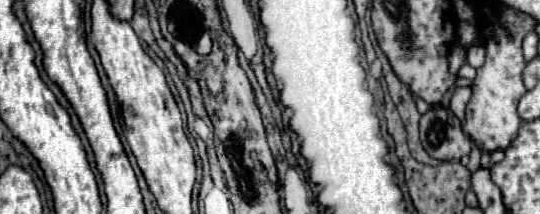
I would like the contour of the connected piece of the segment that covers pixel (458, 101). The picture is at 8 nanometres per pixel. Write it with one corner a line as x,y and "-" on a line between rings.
456,87
452,99
450,99
450,109
452,113
456,113
456,117
464,119
464,109
466,109
466,103
470,99
470,87

